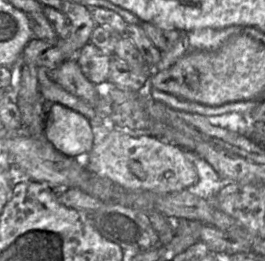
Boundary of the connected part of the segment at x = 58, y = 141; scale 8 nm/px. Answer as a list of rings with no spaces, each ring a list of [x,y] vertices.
[[[61,104],[47,105],[45,137],[57,151],[75,158],[82,158],[94,145],[89,120]]]

